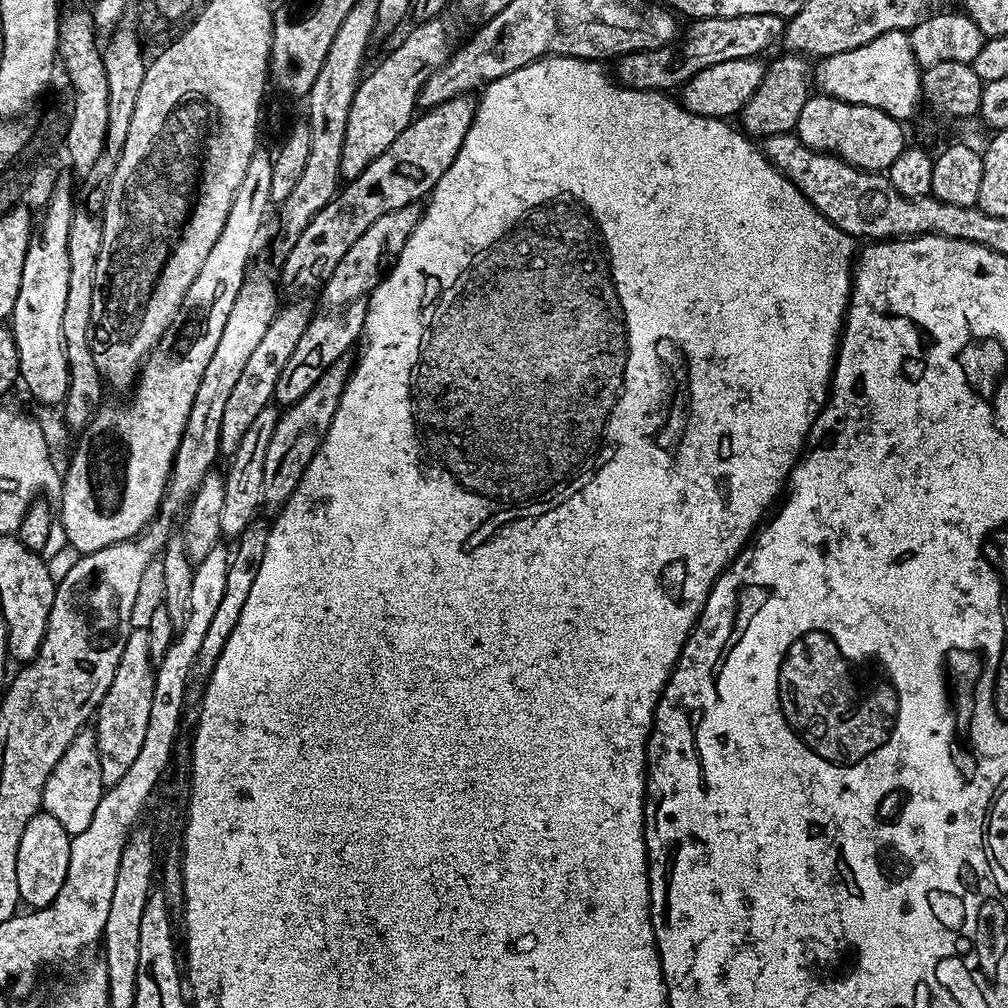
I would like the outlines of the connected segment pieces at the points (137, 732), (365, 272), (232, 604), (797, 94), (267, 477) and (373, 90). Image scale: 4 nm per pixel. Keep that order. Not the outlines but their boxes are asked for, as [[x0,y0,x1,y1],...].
[[94,626,156,786],[322,203,421,310],[188,519,269,705],[738,54,814,140],[262,362,349,514],[340,18,454,181]]

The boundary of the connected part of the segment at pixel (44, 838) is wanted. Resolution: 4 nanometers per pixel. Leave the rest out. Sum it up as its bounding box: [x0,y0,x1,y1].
[18,811,70,909]

